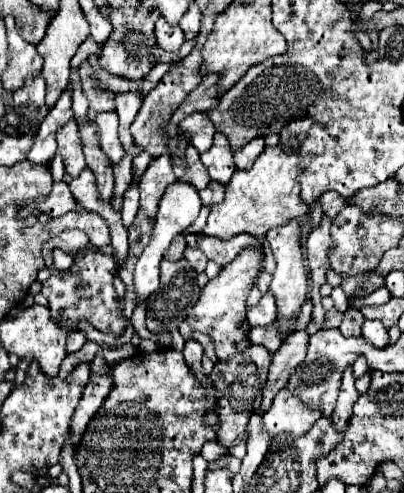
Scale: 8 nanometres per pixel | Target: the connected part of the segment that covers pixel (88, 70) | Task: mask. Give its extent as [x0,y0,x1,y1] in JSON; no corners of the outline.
[78,61,114,121]

